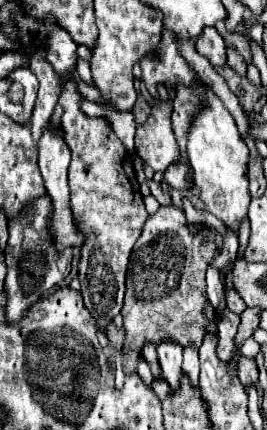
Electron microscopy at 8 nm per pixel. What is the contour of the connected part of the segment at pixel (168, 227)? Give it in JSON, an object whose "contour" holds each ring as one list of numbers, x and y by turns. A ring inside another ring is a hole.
{"contour":[[174,205,160,207,148,217,130,255,126,273,126,297,122,307,126,329,124,371,136,371,136,359,146,341,160,343,164,339,174,339,182,347,190,341,200,347,208,325,202,315,206,289,204,275,216,255,214,233,216,229,204,229,198,235,192,235,184,211]]}

